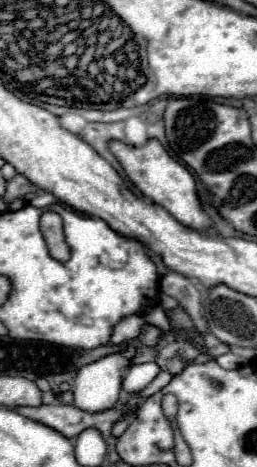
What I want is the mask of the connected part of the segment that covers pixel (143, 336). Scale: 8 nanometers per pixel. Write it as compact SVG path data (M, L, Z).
M144 324L144 326L142 326L142 332L140 332L140 340L146 342L148 346L152 346L154 342L158 342L158 334L160 334L160 330L158 330L156 326Z

